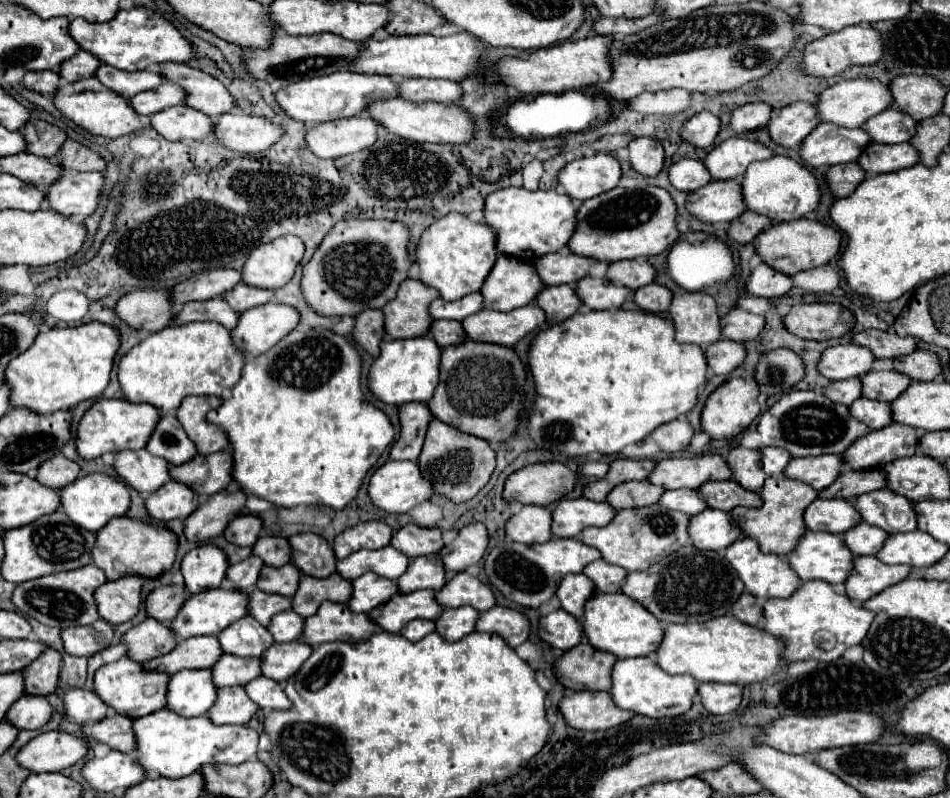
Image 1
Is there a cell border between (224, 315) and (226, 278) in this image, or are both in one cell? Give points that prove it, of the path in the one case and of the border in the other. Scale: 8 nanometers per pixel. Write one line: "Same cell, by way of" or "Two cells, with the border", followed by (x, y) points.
Two cells, with the border (175, 309), (182, 307), (183, 305), (186, 305), (187, 303), (193, 301), (208, 301), (209, 299), (214, 299), (215, 297), (223, 296)

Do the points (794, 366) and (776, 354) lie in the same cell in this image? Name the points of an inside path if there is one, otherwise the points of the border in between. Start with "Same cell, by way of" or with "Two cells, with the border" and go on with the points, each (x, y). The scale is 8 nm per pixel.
Same cell, by way of (785, 362)

